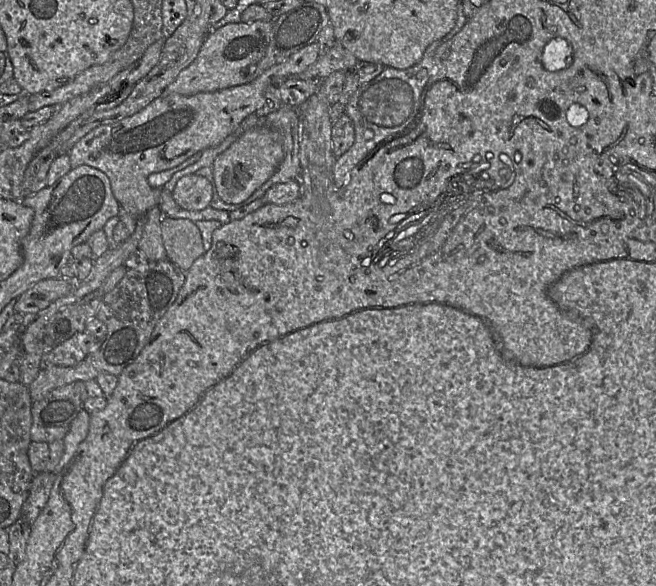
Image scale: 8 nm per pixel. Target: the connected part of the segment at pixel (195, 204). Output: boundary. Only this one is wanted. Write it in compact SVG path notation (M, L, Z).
M195 173L182 177L172 191L175 202L189 211L203 210L210 206L212 194L212 184Z

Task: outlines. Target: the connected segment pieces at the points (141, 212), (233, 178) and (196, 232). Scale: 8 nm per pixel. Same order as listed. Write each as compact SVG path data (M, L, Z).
M316 41L292 54L284 62L268 68L246 84L190 96L165 93L164 90L161 96L136 114L116 123L101 125L81 138L68 153L71 168L88 165L105 173L110 180L113 195L120 208L135 218L143 217L152 207L159 207L161 197L161 190L152 188L148 183L147 178L150 174L174 168L196 153L202 153L208 148L219 145L246 117L255 113L260 107L260 101L267 86L279 84L290 76L305 71L318 58L319 44Z
M254 127L244 132L212 165L215 187L221 200L239 204L249 198L275 172L284 158L282 136L267 127Z
M163 216L161 234L167 259L185 273L205 253L201 232L189 219Z

